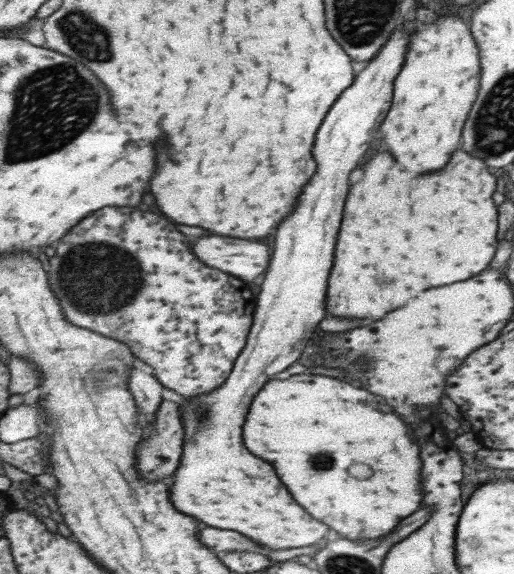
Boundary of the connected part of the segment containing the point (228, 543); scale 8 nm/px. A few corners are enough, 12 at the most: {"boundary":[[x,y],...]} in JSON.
{"boundary":[[201,526],[199,542],[215,554],[261,552],[237,532]]}

